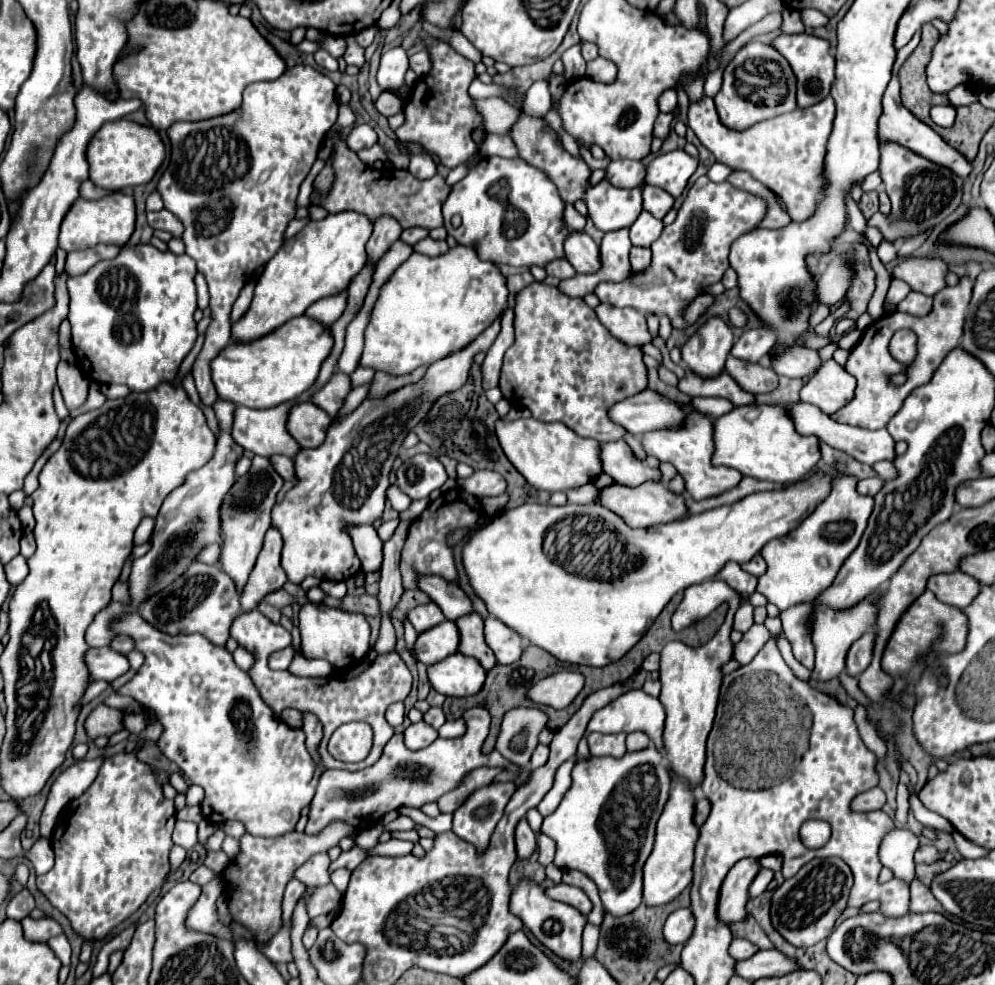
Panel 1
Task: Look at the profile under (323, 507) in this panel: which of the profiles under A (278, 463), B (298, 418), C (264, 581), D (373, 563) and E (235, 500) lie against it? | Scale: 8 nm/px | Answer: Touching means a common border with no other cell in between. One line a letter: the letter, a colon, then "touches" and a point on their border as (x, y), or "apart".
A: touches (294, 469)
B: touches (321, 443)
C: touches (281, 552)
D: touches (351, 540)
E: touches (271, 514)

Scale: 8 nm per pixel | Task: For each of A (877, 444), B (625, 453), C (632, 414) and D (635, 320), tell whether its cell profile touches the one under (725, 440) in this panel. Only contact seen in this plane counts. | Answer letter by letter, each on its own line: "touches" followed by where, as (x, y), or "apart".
A: touches (794, 424)
B: apart
C: apart
D: apart

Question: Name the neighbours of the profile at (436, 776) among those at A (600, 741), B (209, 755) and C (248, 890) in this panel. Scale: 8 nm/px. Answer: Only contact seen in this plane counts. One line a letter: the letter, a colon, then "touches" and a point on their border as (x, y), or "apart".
A: apart
B: touches (316, 786)
C: touches (333, 821)

